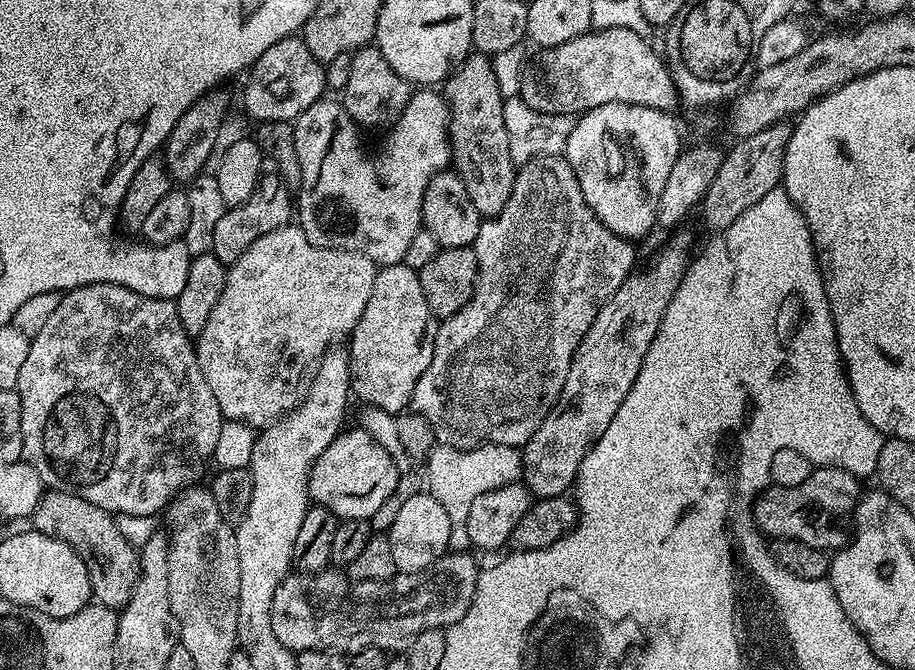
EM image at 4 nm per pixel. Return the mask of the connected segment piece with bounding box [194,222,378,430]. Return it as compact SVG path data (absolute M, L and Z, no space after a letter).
M292 222L262 234L258 242L250 245L246 254L227 269L222 298L218 298L206 326L194 340L200 373L206 386L210 386L210 394L218 398L225 421L237 420L253 430L263 430L291 412L302 399L302 385L309 369L329 348L343 341L340 339L345 339L362 318L377 271L378 265L361 252L314 246Z

